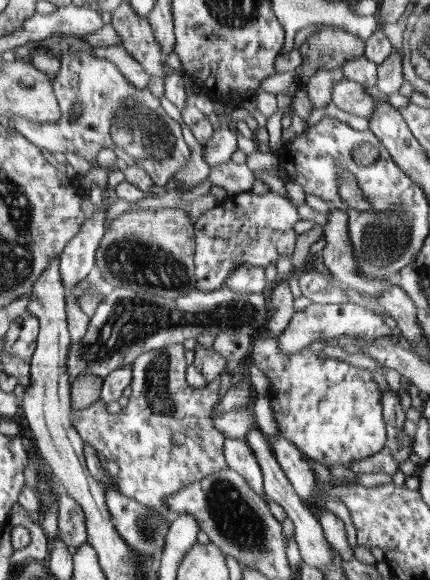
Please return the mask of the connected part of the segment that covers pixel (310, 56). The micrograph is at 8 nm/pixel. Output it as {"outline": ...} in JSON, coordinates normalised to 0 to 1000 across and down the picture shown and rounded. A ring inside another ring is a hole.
{"outline":[[[756,47],[728,57],[712,74],[700,78],[698,90],[705,98],[700,122],[726,128],[733,121],[793,117],[809,105],[847,97],[849,84],[851,71],[840,71],[830,60],[788,48]]]}

